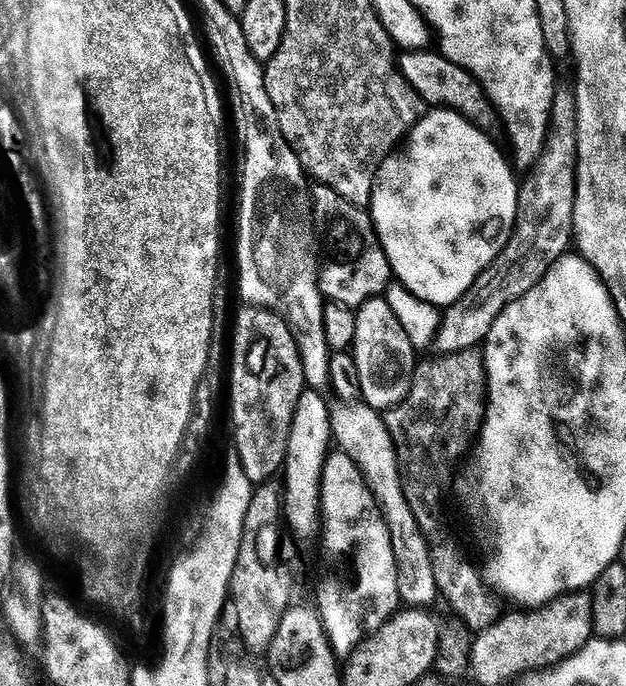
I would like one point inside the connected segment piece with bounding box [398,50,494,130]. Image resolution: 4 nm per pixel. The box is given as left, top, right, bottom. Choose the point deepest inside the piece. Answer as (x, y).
(442, 84)

